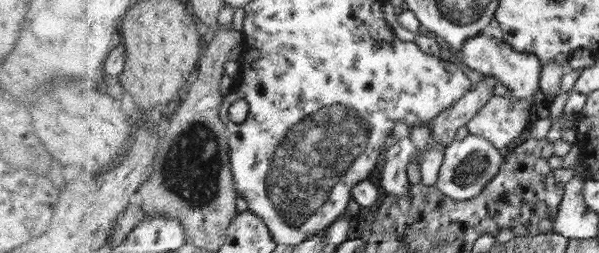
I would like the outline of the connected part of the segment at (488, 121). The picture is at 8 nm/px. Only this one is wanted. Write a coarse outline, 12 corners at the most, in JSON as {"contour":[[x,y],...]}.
{"contour":[[493,95],[466,124],[501,149],[529,124],[531,101]]}

